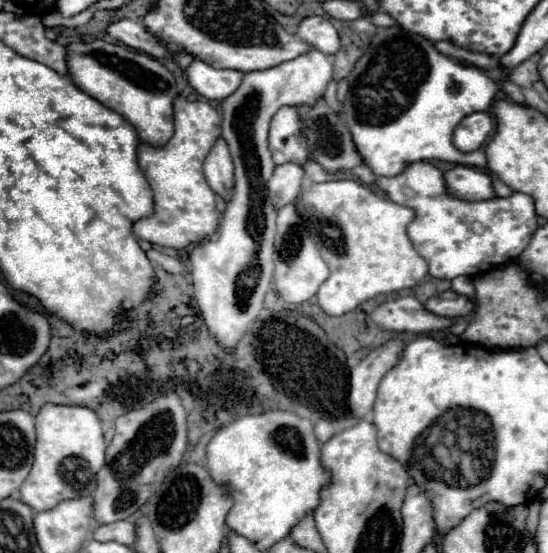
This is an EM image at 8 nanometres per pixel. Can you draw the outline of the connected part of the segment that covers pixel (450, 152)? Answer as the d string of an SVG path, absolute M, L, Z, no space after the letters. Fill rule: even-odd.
M394 25L372 37L370 47L358 59L354 71L350 73L348 85L350 93L344 101L344 121L354 137L358 153L374 175L394 177L402 173L404 167L410 163L432 159L470 167L486 167L486 155L482 151L462 153L452 145L452 133L456 125L470 113L488 111L500 89L500 85L482 69L466 63L456 63L454 59L442 55L426 37L406 33L402 27Z

